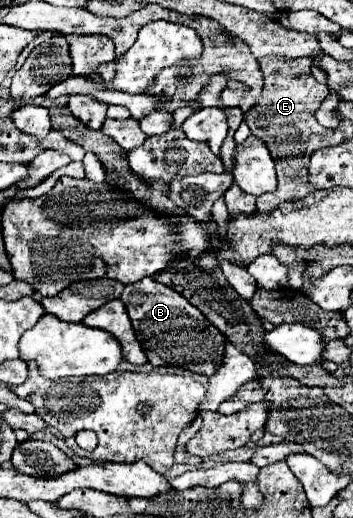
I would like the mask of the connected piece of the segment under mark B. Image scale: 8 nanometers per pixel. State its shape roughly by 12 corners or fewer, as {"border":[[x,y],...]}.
{"border":[[153,278],[121,300],[153,366],[207,378],[225,358],[219,332]]}

